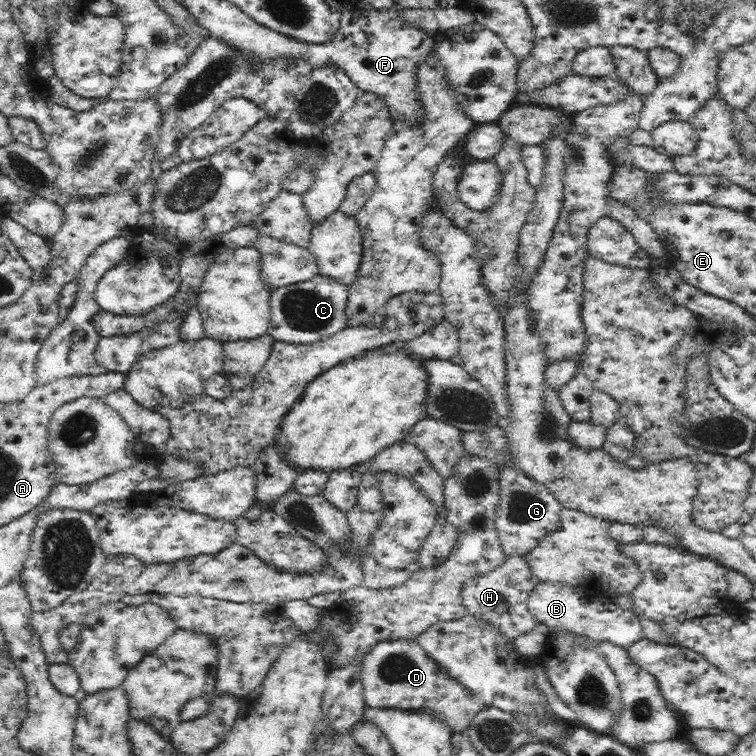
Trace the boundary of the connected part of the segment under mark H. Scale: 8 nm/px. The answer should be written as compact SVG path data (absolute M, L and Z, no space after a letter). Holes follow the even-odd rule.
M526 554L522 556L506 556L494 570L482 573L484 576L469 576L459 581L457 585L456 598L460 612L472 614L478 619L488 620L488 622L498 625L502 633L514 640L515 635L530 629L540 629L533 624L533 619L527 604L531 592L542 582L540 577L532 571ZM464 582L464 584L462 584Z

